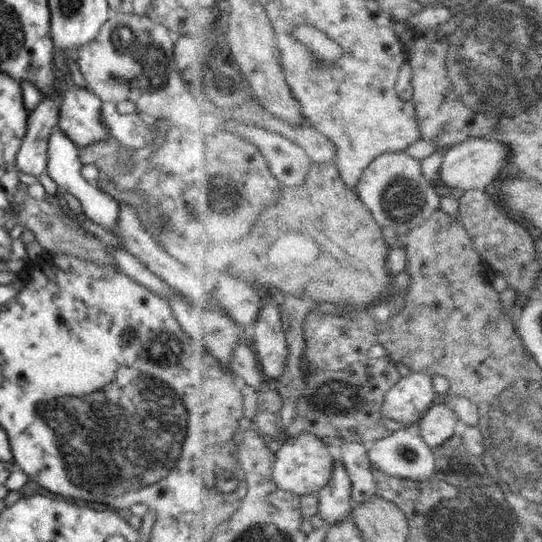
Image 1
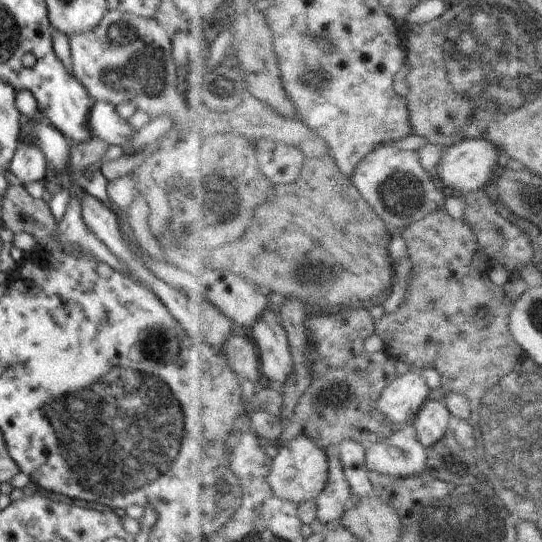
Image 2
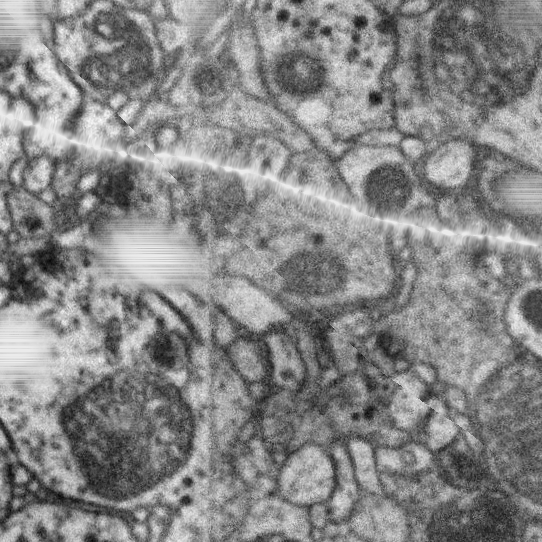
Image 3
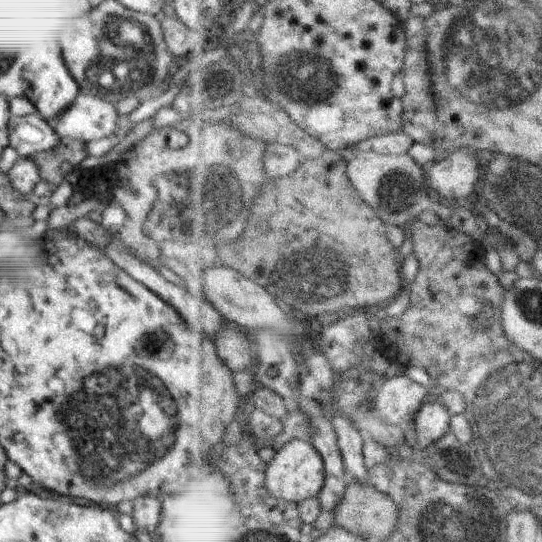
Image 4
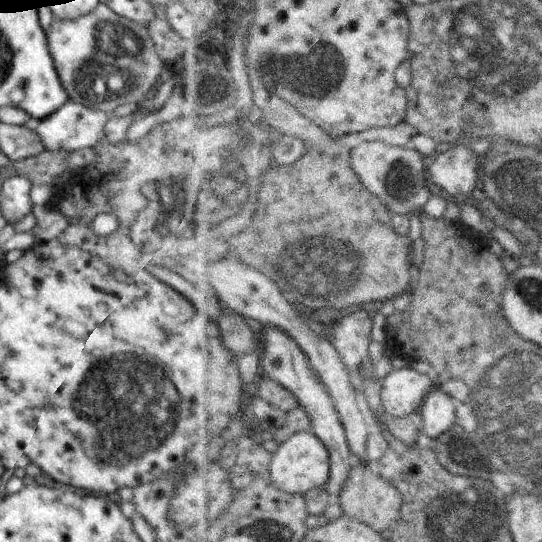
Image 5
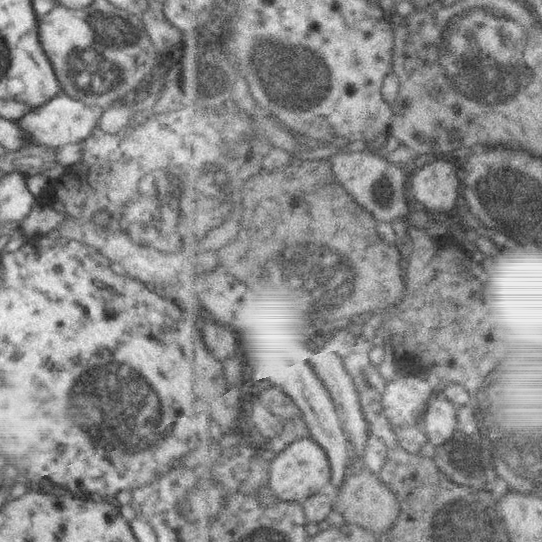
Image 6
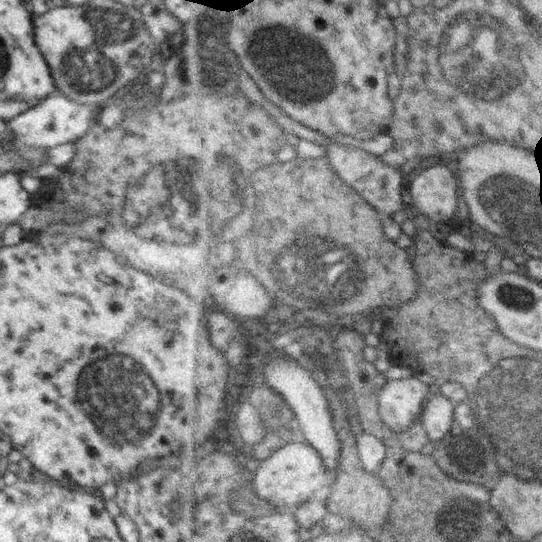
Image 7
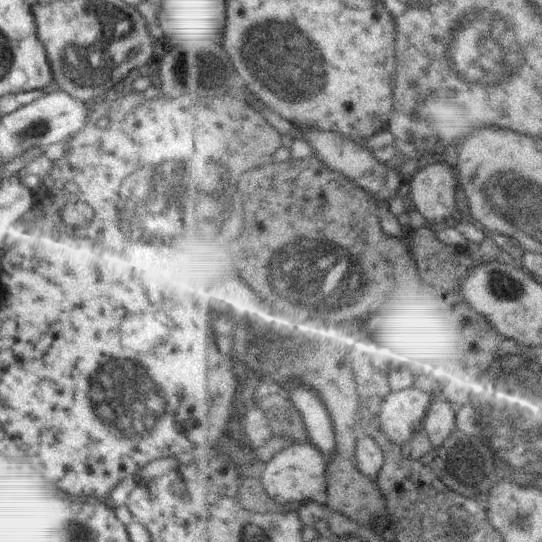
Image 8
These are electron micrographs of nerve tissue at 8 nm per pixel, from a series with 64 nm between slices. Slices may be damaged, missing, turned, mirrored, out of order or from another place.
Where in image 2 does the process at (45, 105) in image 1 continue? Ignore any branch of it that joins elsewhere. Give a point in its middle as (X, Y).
(28, 163)

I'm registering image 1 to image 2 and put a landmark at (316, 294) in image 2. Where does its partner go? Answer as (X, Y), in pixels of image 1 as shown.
(317, 303)

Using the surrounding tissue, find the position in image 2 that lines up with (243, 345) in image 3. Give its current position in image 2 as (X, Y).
(232, 339)

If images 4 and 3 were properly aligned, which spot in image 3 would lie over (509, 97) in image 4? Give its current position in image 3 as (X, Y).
(498, 91)

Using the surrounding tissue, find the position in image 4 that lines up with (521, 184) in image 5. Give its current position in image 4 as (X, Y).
(515, 193)

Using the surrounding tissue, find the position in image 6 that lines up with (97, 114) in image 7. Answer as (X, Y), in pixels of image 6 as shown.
(96, 116)

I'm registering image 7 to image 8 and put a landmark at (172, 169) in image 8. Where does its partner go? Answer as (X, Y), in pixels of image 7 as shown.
(182, 166)

